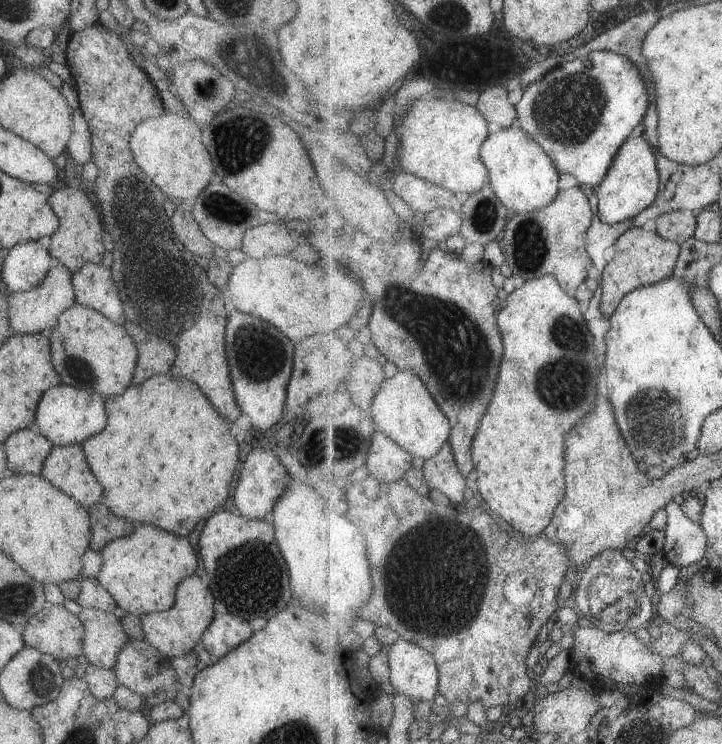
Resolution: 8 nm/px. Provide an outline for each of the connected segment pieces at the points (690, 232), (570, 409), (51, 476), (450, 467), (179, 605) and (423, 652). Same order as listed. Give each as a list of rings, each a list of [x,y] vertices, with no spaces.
[[[672,211],[663,214],[656,220],[656,232],[664,240],[683,245],[687,240],[695,237],[697,213],[690,211]]]
[[[554,275],[525,282],[507,297],[498,314],[505,355],[493,404],[472,445],[478,490],[493,513],[518,532],[538,537],[553,523],[556,509],[565,497],[566,435],[596,408],[599,364],[593,350],[595,338],[579,302],[564,292]]]
[[[80,444],[53,445],[40,476],[86,510],[93,504],[104,503],[103,488],[91,474]]]
[[[449,442],[433,459],[425,462],[422,470],[430,489],[444,493],[453,504],[459,505],[465,500],[467,480],[459,469]]]
[[[189,576],[177,584],[176,598],[172,608],[165,611],[148,613],[139,617],[141,630],[148,644],[169,660],[189,654],[200,641],[201,634],[213,620],[214,597],[211,596],[207,584],[197,576]]]
[[[399,638],[388,649],[390,683],[413,702],[435,700],[440,693],[440,669],[428,649]]]

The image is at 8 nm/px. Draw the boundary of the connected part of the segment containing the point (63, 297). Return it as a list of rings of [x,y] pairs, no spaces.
[[[54,263],[35,288],[24,292],[10,292],[5,300],[7,300],[7,320],[12,333],[34,334],[40,333],[45,328],[53,329],[59,314],[76,304],[71,276],[72,273],[65,266]]]

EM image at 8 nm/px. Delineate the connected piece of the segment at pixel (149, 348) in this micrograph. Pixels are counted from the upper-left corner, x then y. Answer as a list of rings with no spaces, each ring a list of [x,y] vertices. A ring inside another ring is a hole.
[[[125,322],[124,328],[135,344],[138,358],[133,372],[131,385],[137,386],[155,374],[168,374],[173,366],[176,353],[174,349],[160,338],[151,338],[133,322]]]

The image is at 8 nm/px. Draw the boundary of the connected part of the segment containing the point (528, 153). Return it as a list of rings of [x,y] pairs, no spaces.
[[[521,126],[491,133],[482,147],[482,159],[490,172],[490,185],[513,213],[529,213],[550,206],[560,194],[560,170],[552,156]]]

